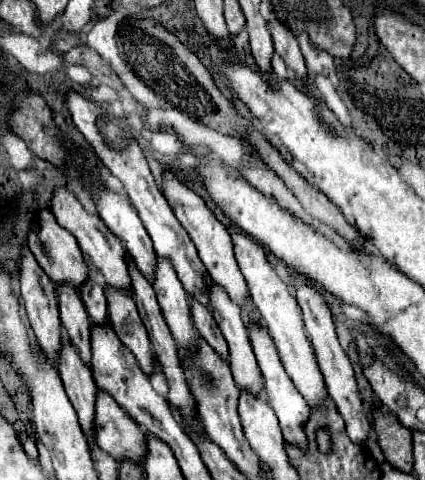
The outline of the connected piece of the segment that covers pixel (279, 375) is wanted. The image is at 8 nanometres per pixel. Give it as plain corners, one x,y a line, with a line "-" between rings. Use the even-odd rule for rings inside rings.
251,332
251,344
253,344
253,352
257,356
257,364
261,368
261,374
265,378
265,392
269,396
269,404
271,408
275,410
275,416
279,418
279,426
283,430
283,438
287,444
293,444
297,448
307,448
307,438
305,438
305,424
309,420
309,414
311,414
311,408
307,406
307,402
303,400
303,396
299,394
299,390
293,386
291,378
287,376
281,360
279,360
279,354
277,354
277,348
273,346
273,340
269,338
267,332

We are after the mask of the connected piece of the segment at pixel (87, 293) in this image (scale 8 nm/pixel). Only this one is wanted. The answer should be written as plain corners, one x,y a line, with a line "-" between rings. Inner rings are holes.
89,280
89,284
83,284
81,300
83,300
93,324
107,324
107,300
103,296
101,286
97,286
93,280

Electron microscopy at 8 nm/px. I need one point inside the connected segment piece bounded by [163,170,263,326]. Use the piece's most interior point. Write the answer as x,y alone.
213,242

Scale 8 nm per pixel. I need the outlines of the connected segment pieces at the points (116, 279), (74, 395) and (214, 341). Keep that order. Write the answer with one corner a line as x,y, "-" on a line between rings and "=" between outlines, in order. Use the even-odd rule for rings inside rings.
57,188
53,194
53,206
51,212
55,214
59,226
63,226
65,230
69,230
75,238
79,248
89,256
89,260
101,270
101,274
105,276
107,284
113,288
121,288
127,290
129,294
133,294
133,286
131,286
131,276
129,276
129,268
127,268
127,258
125,258
125,248
121,244
121,240
105,226
105,222
95,216
95,214
87,214
85,208
81,206
81,202
67,190
67,188
=
71,344
63,346
63,352
59,352
59,376
63,380
65,392
79,416
79,424
87,436
89,448
95,446
95,396
97,396
97,384
91,376
91,370
79,360
79,354
=
191,300
191,316
193,316
193,322
195,322
195,328
199,332
199,336
223,358
227,360
229,356
229,348
227,348
227,342
223,338
223,334
219,332
219,326
217,322
213,320
213,314
209,312
207,306
199,304
197,300

